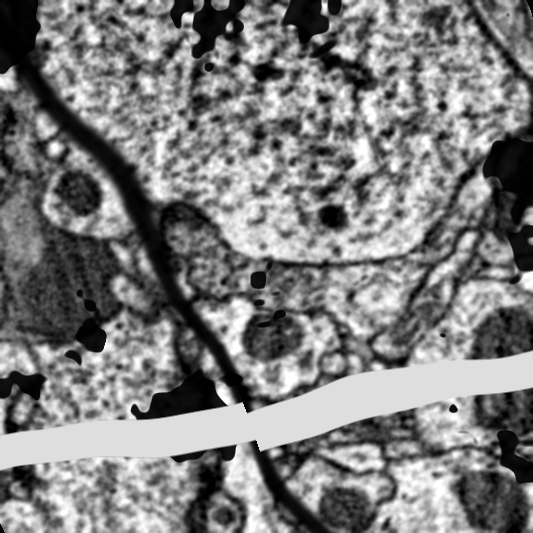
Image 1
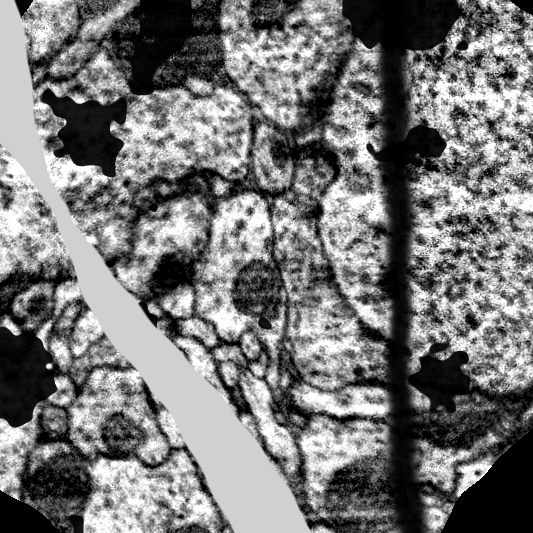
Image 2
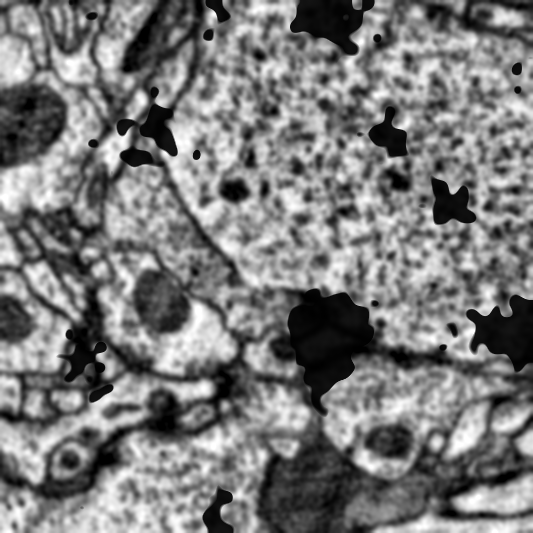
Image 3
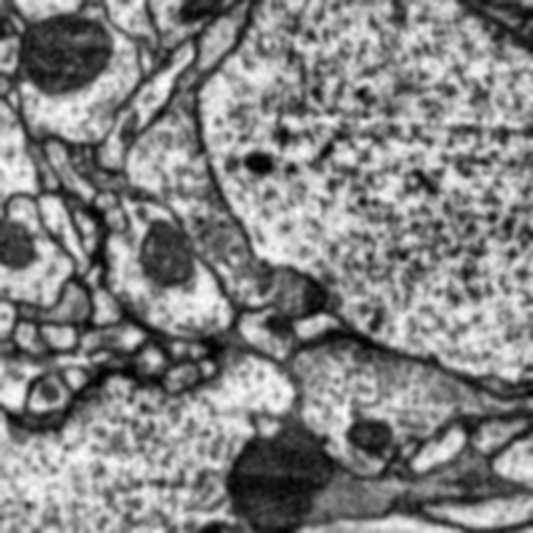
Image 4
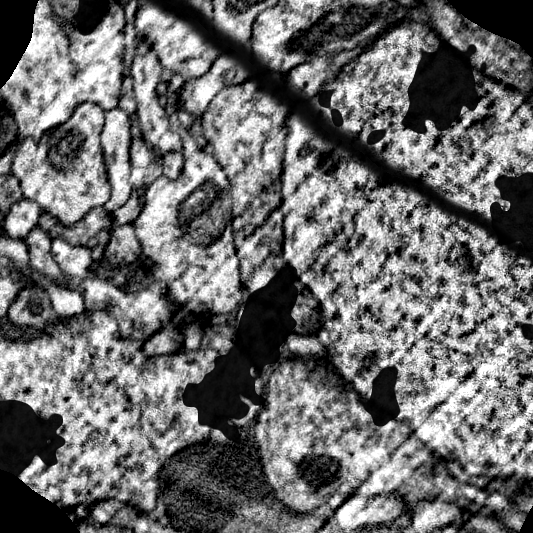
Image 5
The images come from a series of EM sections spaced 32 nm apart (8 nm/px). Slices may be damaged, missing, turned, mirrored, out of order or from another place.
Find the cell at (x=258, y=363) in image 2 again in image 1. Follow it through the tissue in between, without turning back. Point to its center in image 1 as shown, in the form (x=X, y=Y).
(x=355, y=367)

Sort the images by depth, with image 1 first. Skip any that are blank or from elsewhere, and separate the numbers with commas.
1, 3, 4, 5, 2

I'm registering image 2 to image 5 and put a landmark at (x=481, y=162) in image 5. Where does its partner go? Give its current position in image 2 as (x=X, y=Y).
(x=527, y=237)

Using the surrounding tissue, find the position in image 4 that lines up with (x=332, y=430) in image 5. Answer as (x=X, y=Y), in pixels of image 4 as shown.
(x=370, y=392)

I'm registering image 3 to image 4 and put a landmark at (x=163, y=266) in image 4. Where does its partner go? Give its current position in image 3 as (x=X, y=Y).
(x=158, y=311)

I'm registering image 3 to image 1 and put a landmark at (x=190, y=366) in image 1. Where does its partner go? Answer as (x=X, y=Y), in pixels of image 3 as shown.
(x=183, y=424)

